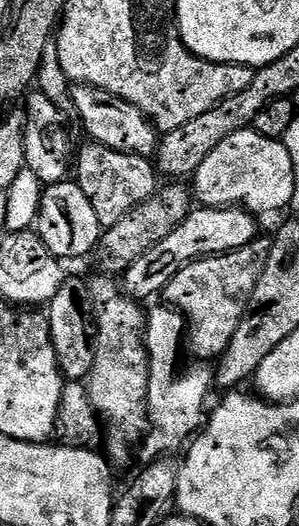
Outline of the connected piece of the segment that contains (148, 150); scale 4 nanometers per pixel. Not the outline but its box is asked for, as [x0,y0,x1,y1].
[73,84,158,157]

